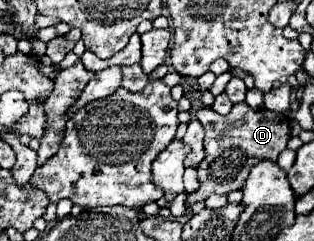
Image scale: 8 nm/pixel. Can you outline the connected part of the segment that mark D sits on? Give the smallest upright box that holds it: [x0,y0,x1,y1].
[186,102,290,208]

